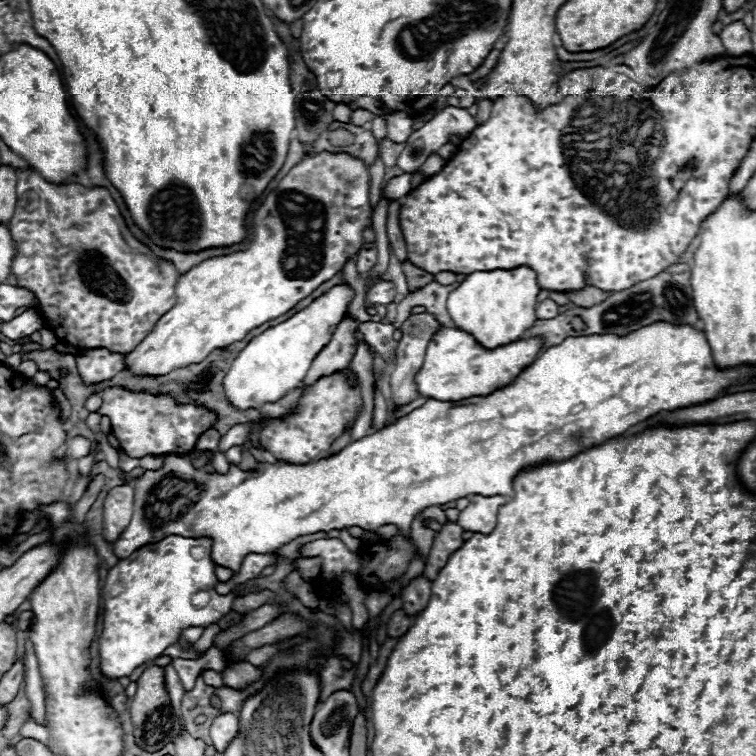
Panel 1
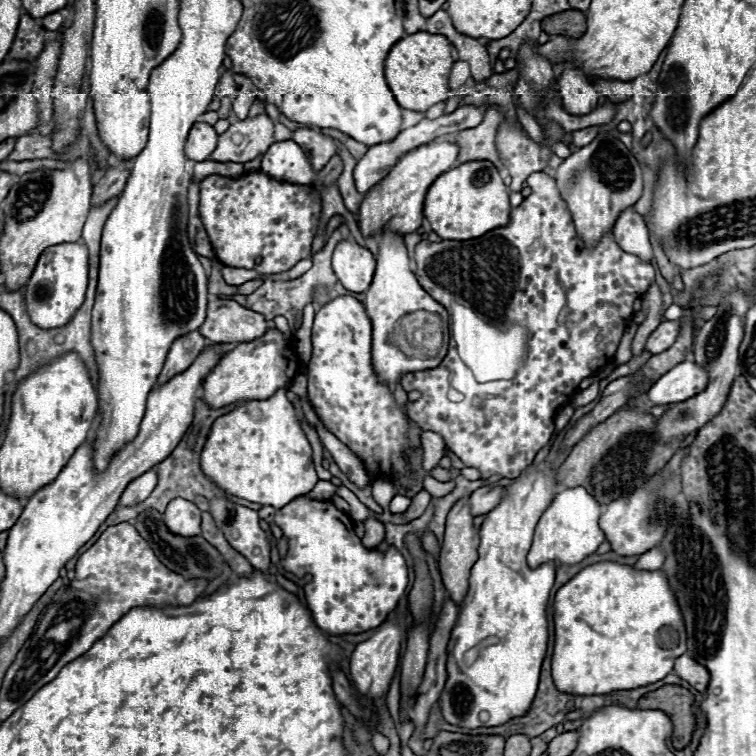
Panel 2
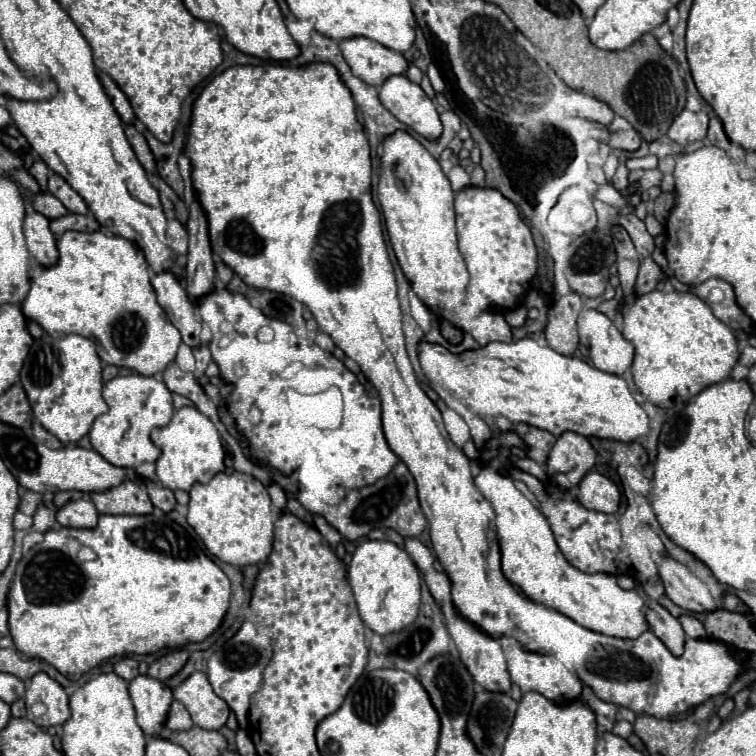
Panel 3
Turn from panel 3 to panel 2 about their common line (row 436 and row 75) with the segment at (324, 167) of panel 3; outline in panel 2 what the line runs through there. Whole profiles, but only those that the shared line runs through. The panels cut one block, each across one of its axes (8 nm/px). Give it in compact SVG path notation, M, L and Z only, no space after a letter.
M416 32L400 38L388 58L386 58L386 82L392 90L396 102L404 110L414 112L426 112L438 102L444 102L450 98L450 68L454 64L452 56L452 42L442 34L430 34L430 32Z

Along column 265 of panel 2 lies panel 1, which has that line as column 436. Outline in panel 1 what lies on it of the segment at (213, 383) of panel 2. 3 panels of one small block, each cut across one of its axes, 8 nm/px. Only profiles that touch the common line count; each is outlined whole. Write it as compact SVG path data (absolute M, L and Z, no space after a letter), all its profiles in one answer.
M442 328L430 340L424 364L414 374L414 384L418 386L420 396L442 398L442 402L484 396L496 390L498 386L508 384L528 364L532 364L534 358L538 358L540 346L542 342L538 338L526 338L510 342L506 346L498 346L496 350L486 350L468 332L462 332L458 328Z

